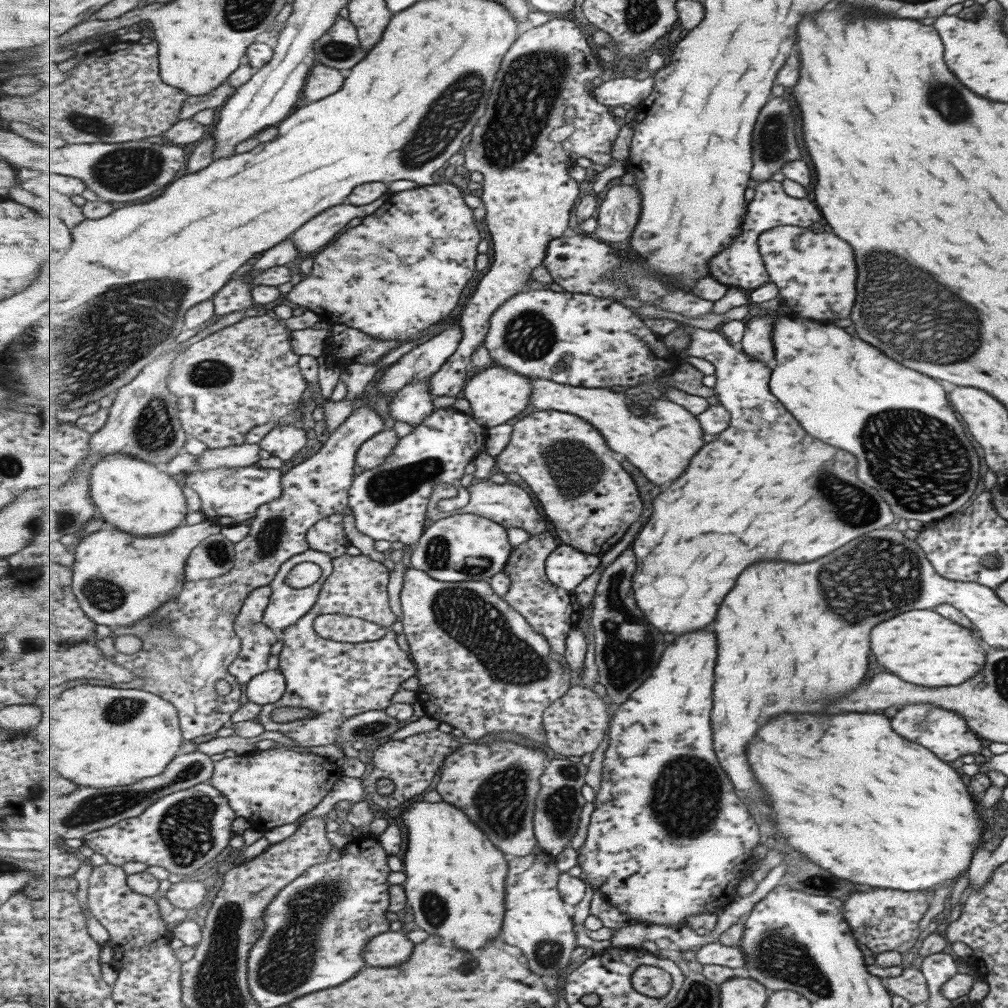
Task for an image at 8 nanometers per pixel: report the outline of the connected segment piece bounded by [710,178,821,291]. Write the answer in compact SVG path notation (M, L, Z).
M781 178L777 180L762 181L756 187L756 196L748 206L747 217L741 225L741 233L725 247L719 251L710 261L710 276L719 280L721 284L728 286L739 286L747 291L755 290L764 284L767 284L771 278L766 270L766 264L762 260L760 250L760 237L767 230L778 226L802 226L810 228L813 222L817 222L819 210L805 198L793 198L783 190Z

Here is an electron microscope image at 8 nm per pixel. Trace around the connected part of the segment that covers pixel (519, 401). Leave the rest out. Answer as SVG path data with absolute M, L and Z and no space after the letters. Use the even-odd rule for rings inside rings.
M494 364L477 374L471 375L465 388L463 398L469 403L471 417L475 418L477 424L487 428L507 424L521 412L525 412L531 406L533 396L533 381L526 375L519 374L508 367Z

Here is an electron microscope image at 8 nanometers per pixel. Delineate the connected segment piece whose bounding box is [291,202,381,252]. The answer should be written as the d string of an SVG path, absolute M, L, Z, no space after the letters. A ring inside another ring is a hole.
M373 202L371 206L361 207L346 203L337 206L337 208L331 208L325 214L321 214L319 218L313 218L311 222L307 222L291 237L300 252L317 252L321 248L326 248L338 238L341 232L347 230L347 224L353 218L369 216L379 206L381 206L379 202Z

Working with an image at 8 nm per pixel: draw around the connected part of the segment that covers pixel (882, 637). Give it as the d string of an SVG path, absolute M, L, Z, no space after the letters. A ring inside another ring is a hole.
M911 610L873 626L871 628L871 654L891 674L919 686L955 686L975 676L985 664L985 651L979 648L971 630L935 614L933 610Z

